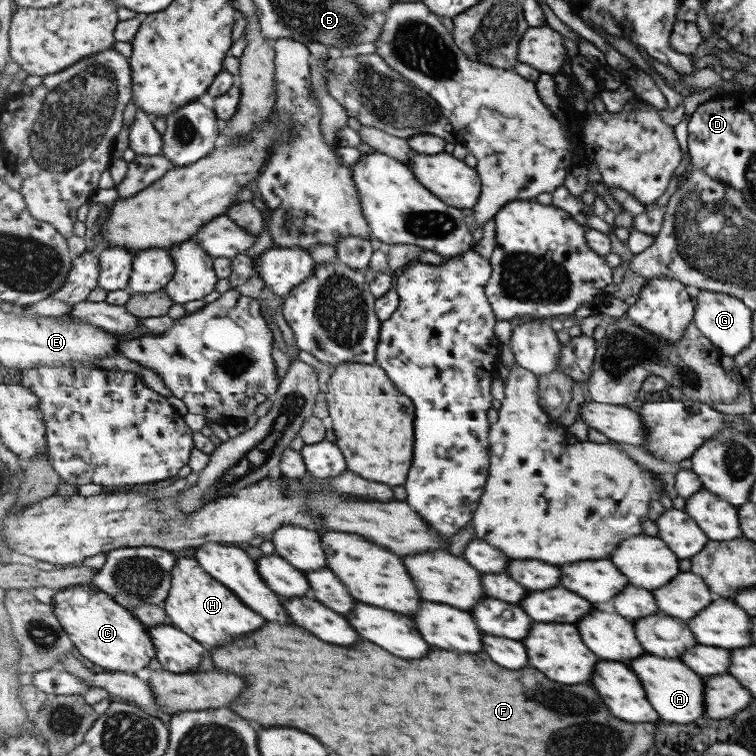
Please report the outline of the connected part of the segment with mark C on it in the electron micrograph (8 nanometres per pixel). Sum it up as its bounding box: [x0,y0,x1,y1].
[52,582,156,674]

